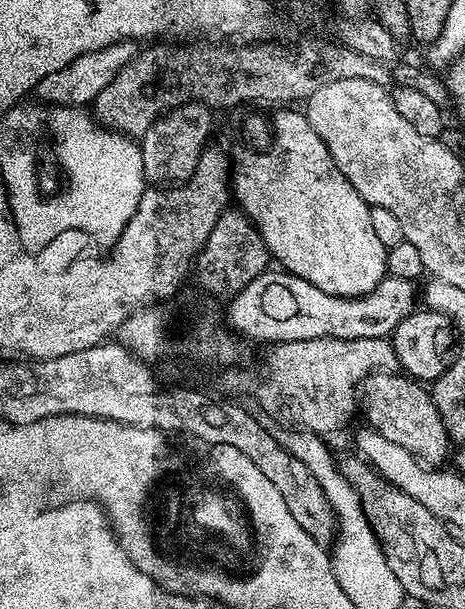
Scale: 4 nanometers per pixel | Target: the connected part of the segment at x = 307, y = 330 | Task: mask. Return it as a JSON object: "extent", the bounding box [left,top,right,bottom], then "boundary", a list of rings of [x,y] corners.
{"extent":[254,278,402,344],"boundary":[[[385,278],[370,294],[354,297],[330,295],[309,288],[278,288],[272,294],[272,336],[257,336],[254,342],[273,344],[320,337],[387,339],[397,328],[402,315],[400,298],[390,294],[390,286],[391,281]]]}

